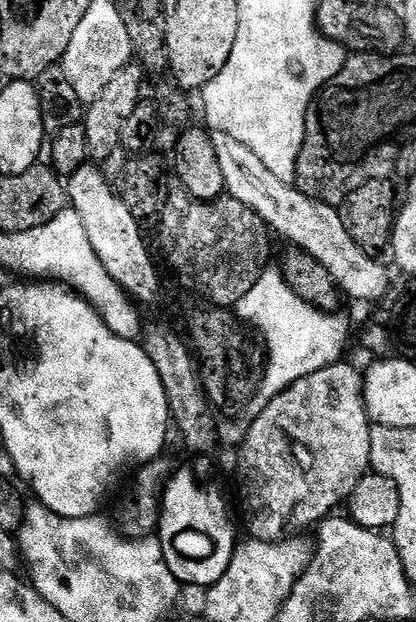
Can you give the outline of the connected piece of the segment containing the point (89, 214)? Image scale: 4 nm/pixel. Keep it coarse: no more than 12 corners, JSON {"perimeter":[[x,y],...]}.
{"perimeter":[[101,168],[65,184],[113,279],[135,302],[160,286],[139,218]]}

